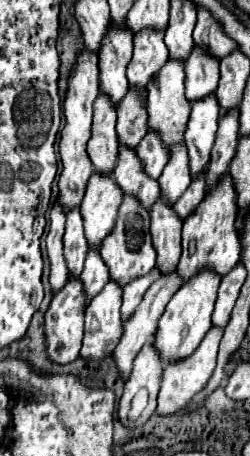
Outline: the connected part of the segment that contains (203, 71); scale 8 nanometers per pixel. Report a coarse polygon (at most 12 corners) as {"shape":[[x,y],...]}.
{"shape":[[202,49],[186,61],[186,99],[216,91],[218,61]]}

